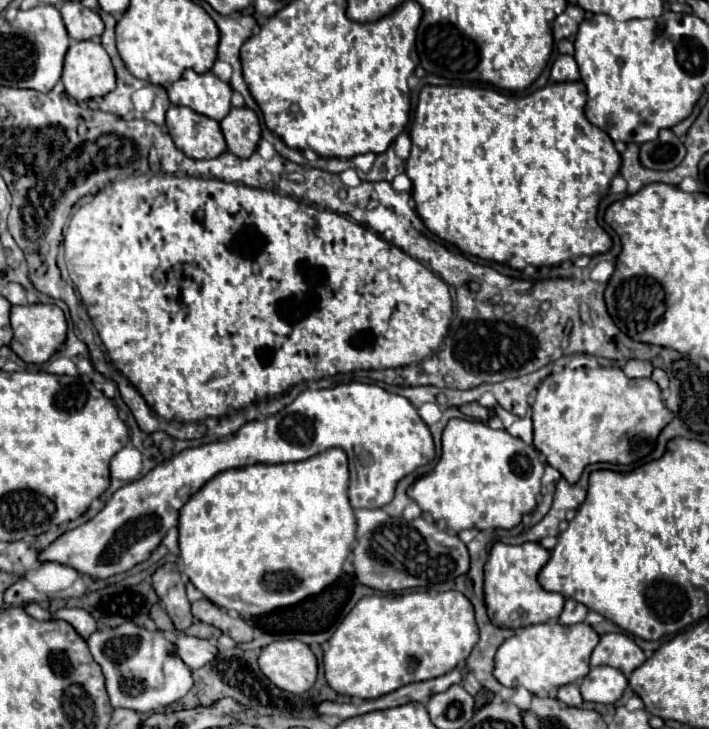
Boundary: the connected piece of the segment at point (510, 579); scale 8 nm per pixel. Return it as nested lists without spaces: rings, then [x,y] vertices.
[[[495,543],[491,547],[489,559],[485,563],[485,607],[493,625],[519,629],[525,625],[547,623],[561,615],[565,597],[561,593],[549,593],[541,589],[537,583],[537,573],[549,561],[549,551],[539,543],[523,543],[523,545],[505,545]]]

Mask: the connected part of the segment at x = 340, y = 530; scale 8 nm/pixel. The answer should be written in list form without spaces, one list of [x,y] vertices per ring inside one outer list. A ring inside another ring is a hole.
[[[327,449],[297,463],[257,463],[215,475],[179,511],[183,573],[209,601],[239,615],[265,615],[321,593],[341,575],[355,541],[355,515],[347,499],[347,485],[349,469],[341,449]]]

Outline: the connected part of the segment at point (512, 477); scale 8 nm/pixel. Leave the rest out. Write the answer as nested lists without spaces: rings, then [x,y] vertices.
[[[451,419],[443,431],[439,463],[431,473],[417,479],[407,493],[423,513],[431,513],[435,521],[445,521],[453,533],[463,529],[513,529],[523,515],[535,509],[541,477],[543,463],[535,447],[481,421]]]

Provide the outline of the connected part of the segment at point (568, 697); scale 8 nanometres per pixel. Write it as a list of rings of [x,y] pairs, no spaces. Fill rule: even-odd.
[[[569,683],[569,685],[559,687],[555,697],[559,703],[563,703],[567,707],[581,707],[581,703],[583,703],[581,693],[579,693],[579,683]]]

